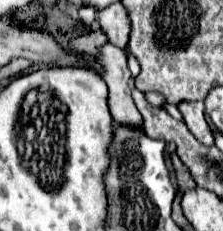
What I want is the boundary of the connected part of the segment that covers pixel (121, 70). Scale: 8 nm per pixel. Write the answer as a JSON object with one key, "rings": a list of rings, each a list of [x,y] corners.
{"rings":[[[106,43],[100,47],[96,59],[104,67],[102,79],[106,81],[108,91],[110,91],[108,105],[110,105],[110,113],[114,117],[114,123],[144,131],[142,115],[130,97],[130,93],[134,89],[134,81],[132,81],[130,71],[128,71],[126,51],[112,45],[112,43]]]}

